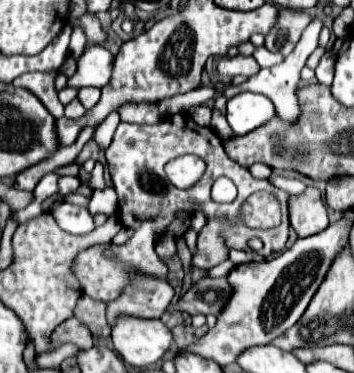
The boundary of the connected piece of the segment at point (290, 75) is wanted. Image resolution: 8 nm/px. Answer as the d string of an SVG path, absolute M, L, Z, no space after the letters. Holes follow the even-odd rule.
M313 19L313 21L309 23L307 31L303 33L303 39L297 43L295 51L293 51L289 57L285 57L283 63L279 63L279 65L275 65L275 67L271 67L271 69L261 69L257 75L249 77L249 79L247 79L245 83L241 83L241 85L229 85L229 87L225 87L225 95L227 95L227 97L233 97L233 95L237 95L237 93L241 93L241 91L263 93L263 95L267 95L267 97L273 101L273 105L275 105L275 109L277 109L277 115L279 115L281 119L287 122L294 121L301 113L296 96L300 72L301 69L305 67L307 57L317 49L317 39L319 39L321 27L323 27L321 21L319 21L319 19ZM269 73L277 73L277 75L269 75Z

